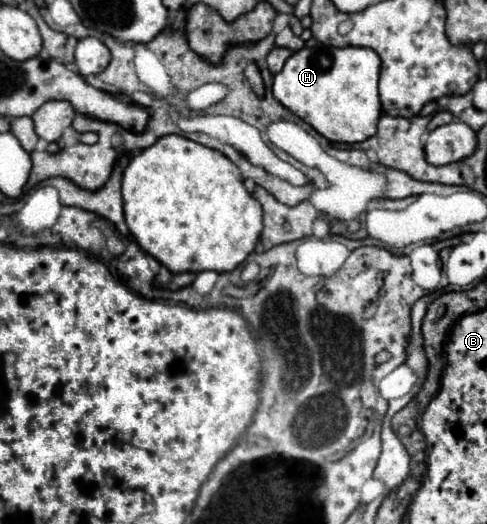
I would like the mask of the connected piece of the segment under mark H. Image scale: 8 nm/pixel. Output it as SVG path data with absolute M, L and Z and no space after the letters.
M304 47L300 51L294 51L284 63L282 71L274 75L274 97L294 115L310 123L328 141L358 143L376 133L376 125L382 115L382 103L378 95L378 73L380 57L368 47Z

